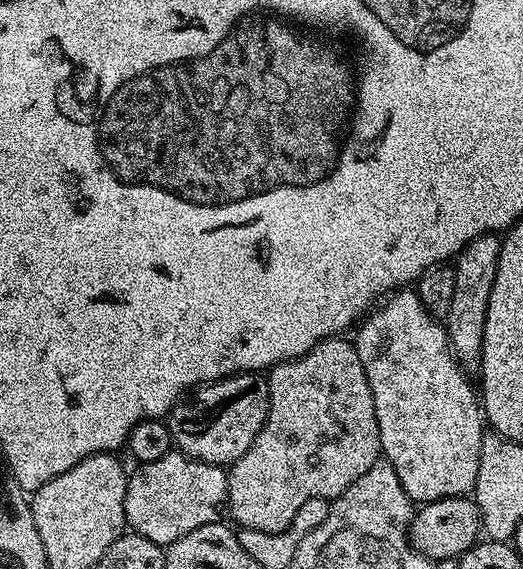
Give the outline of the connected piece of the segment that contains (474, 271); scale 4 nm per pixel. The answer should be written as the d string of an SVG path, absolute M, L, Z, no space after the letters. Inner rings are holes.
M496 233L479 235L474 241L467 243L454 260L454 297L446 316L446 330L453 355L468 369L475 368L480 361L486 329L486 309L498 269L501 242L501 236Z

